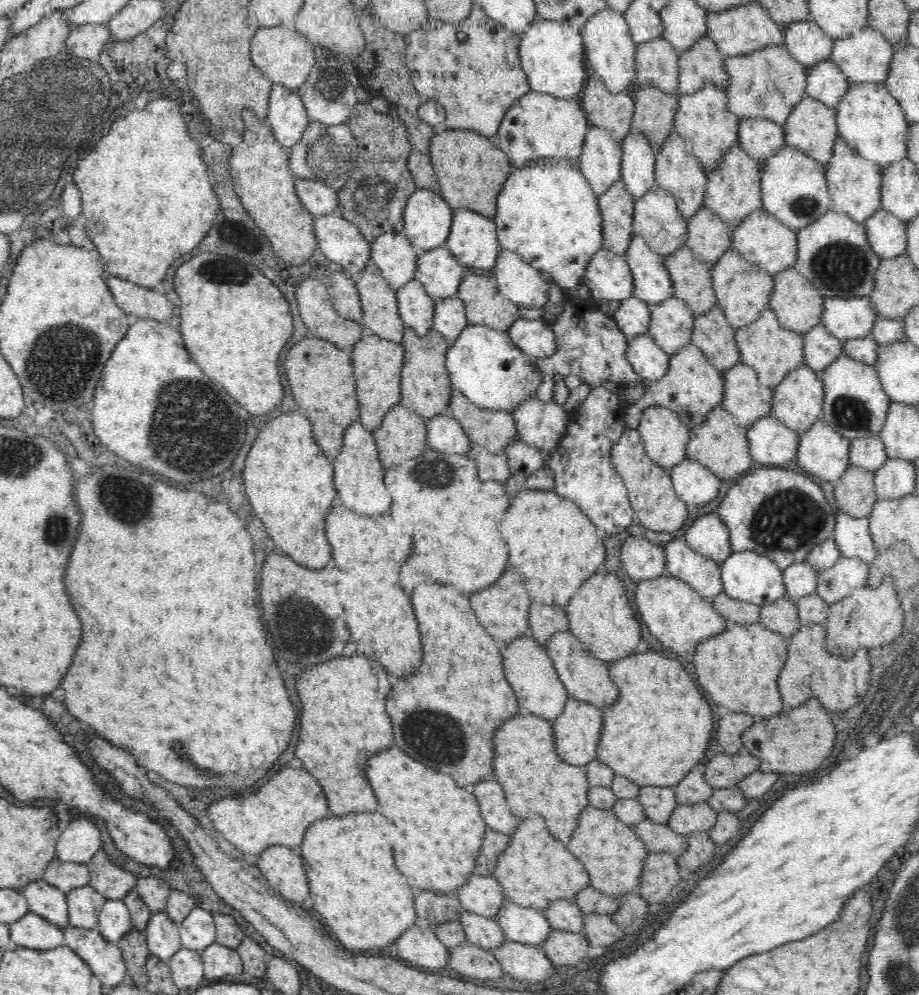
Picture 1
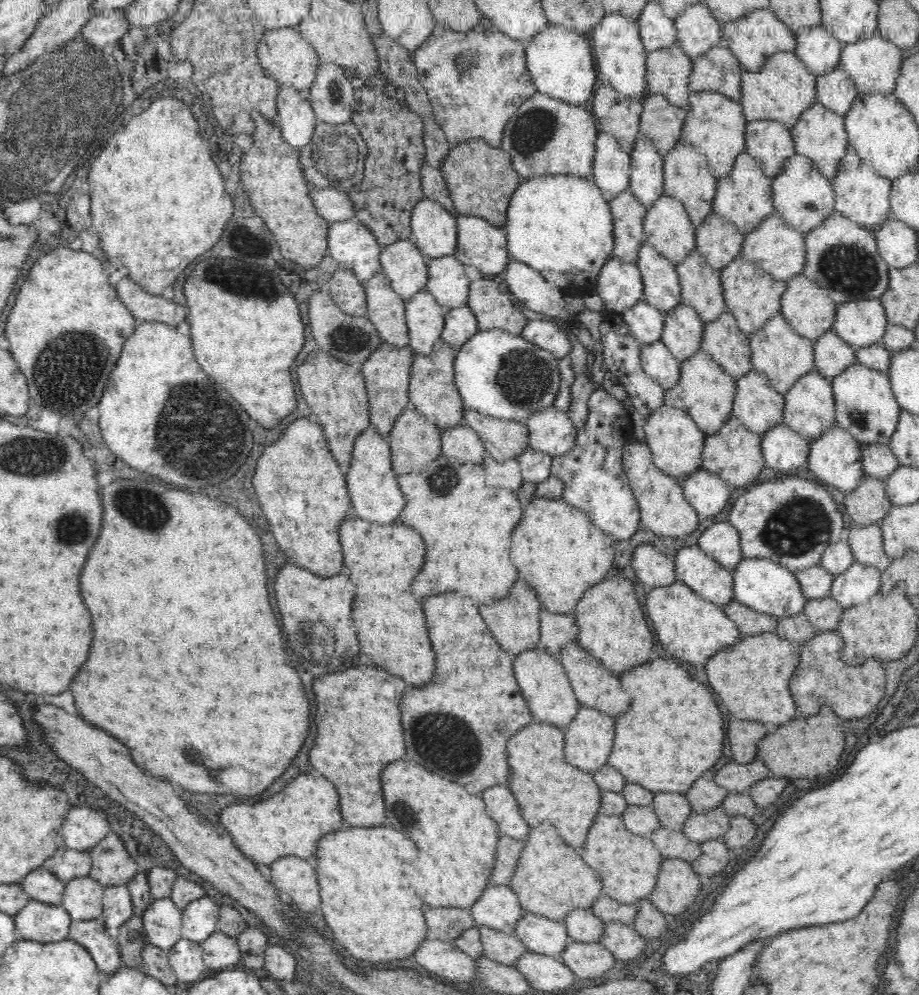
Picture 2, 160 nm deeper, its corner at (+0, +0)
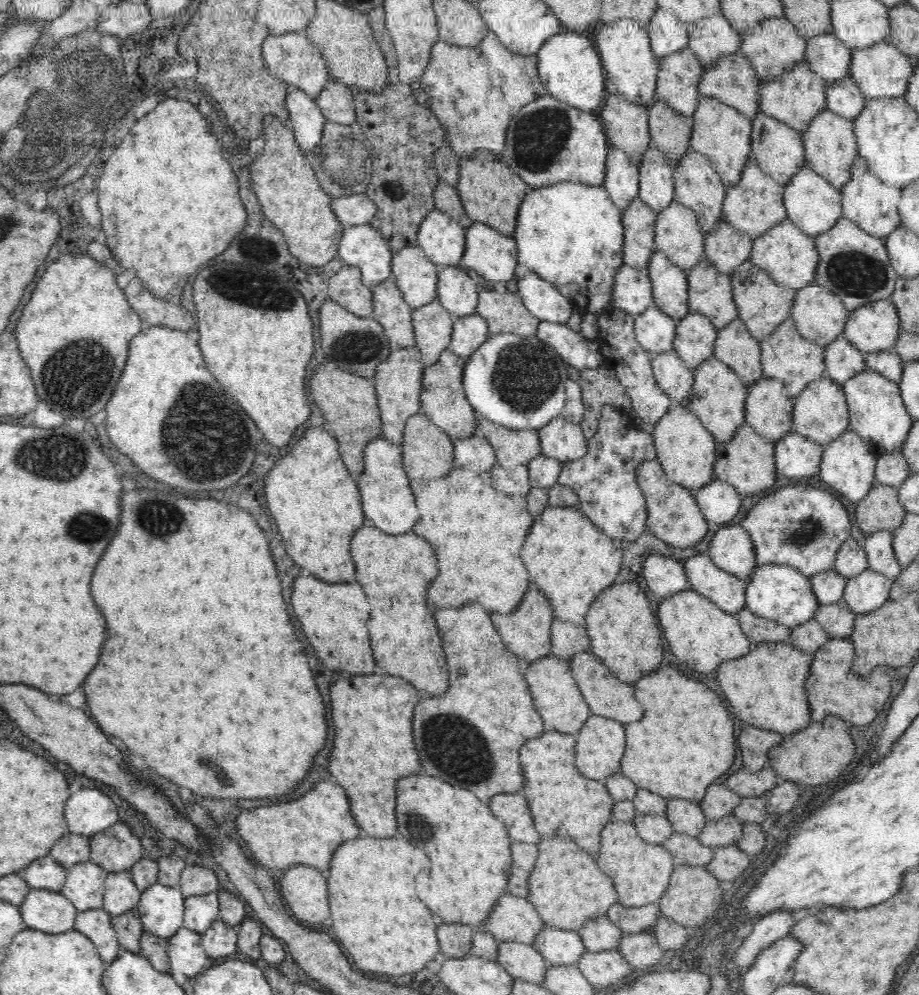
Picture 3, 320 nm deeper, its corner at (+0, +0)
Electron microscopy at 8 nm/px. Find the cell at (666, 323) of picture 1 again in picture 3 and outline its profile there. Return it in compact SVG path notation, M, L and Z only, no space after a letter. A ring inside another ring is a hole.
M690 312L676 321L673 348L691 370L712 358L717 328L703 314Z

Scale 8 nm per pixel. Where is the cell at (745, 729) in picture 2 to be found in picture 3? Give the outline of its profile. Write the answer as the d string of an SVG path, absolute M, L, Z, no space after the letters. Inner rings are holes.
M744 728L738 736L738 748L742 752L742 762L745 769L751 772L762 770L768 766L771 748L783 741L782 735L770 731Z

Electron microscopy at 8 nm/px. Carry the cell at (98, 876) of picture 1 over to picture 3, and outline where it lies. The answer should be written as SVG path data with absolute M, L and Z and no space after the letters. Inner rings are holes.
M122 819L102 832L94 834L89 841L91 846L89 859L109 873L129 870L144 856L141 840Z

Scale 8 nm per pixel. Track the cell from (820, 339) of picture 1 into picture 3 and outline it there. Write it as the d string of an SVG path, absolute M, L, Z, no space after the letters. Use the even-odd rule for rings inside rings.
M844 336L828 343L825 347L825 372L839 385L867 369L865 353L858 350Z

